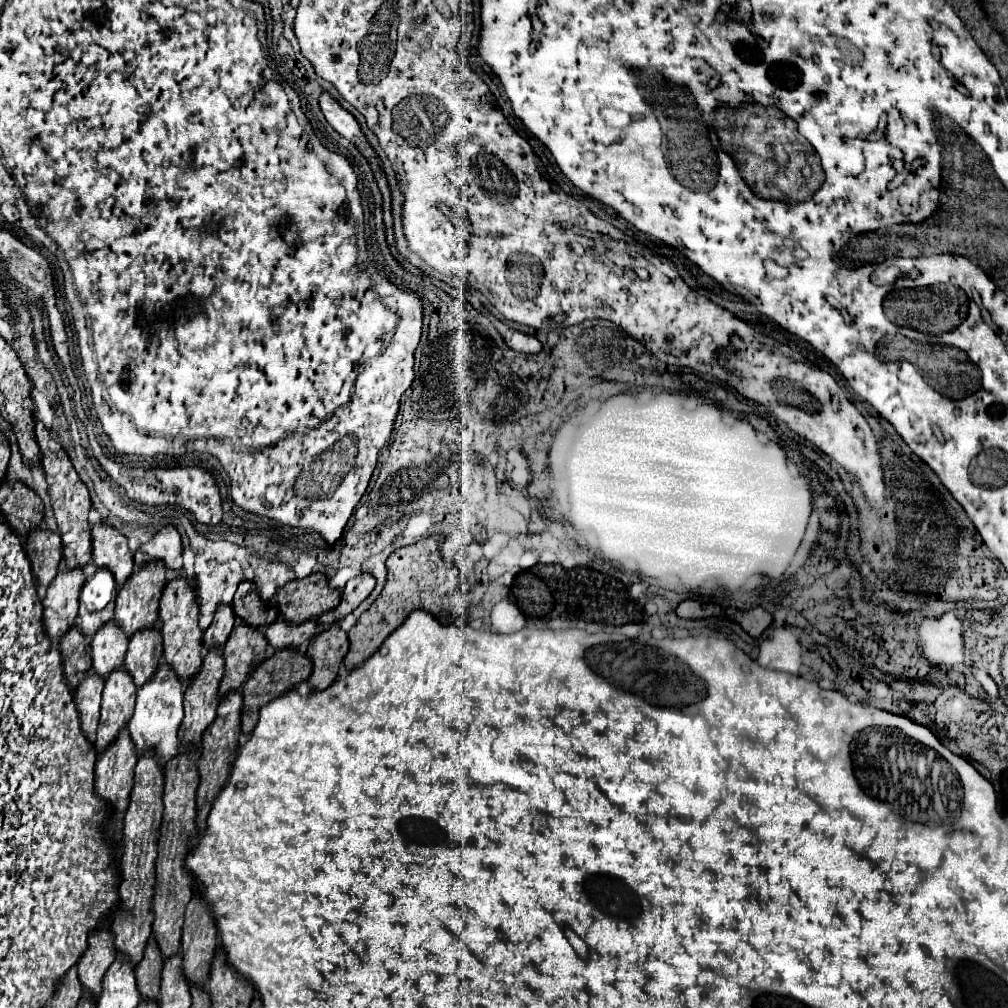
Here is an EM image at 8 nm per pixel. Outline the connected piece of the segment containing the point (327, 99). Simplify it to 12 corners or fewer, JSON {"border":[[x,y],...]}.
{"border":[[328,92],[320,108],[330,126],[348,138],[372,164],[384,200],[384,226],[392,234],[390,188],[380,158],[364,138],[356,118]]}

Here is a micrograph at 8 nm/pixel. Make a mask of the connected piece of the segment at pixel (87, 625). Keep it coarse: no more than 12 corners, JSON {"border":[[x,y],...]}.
{"border":[[114,608],[94,614],[80,610],[76,622],[86,636],[112,620]]}

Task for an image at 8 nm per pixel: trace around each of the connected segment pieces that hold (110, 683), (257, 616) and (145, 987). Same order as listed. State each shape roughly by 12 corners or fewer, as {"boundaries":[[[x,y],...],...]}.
{"boundaries":[[[126,668],[104,682],[98,754],[132,718],[136,684]],[[240,582],[232,608],[250,626],[270,624],[278,608],[256,582]],[[148,940],[136,964],[136,986],[142,1000],[158,1000],[162,956]]]}

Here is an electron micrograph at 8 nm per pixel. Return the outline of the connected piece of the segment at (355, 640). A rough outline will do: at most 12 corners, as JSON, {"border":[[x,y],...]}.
{"border":[[432,534],[388,556],[382,594],[348,632],[352,670],[416,608],[458,618],[466,580]]}

